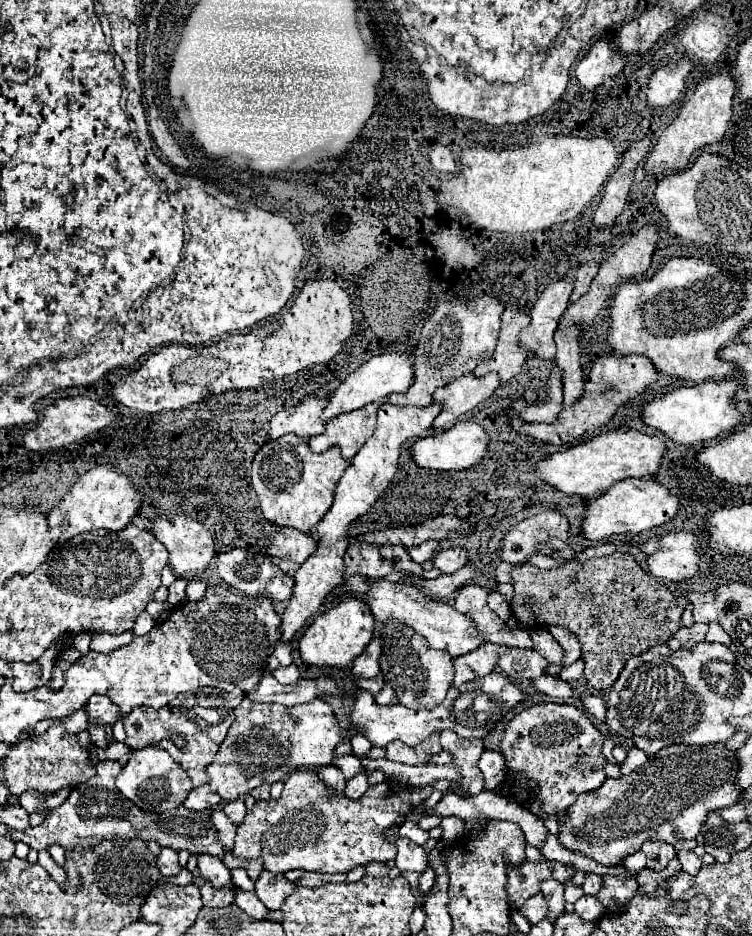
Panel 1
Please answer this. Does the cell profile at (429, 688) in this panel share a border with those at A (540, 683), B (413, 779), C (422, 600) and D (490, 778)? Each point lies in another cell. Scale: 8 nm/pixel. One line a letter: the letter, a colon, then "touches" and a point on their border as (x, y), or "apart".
A: apart
B: apart
C: touches (418, 634)
D: apart

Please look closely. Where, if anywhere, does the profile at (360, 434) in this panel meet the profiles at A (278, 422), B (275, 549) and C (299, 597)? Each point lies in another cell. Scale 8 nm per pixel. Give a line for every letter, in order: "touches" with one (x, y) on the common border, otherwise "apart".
A: touches (317, 434)
B: apart
C: touches (370, 437)

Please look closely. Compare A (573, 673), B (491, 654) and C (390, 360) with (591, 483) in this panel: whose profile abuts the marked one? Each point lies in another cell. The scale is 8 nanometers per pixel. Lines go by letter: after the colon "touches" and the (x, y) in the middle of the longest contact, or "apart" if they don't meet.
A: apart
B: apart
C: apart

